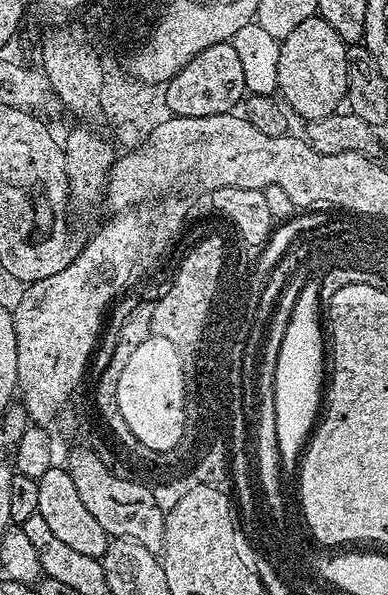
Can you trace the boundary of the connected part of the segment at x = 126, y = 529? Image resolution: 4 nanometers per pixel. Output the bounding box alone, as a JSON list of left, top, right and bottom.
[68,447,166,554]

